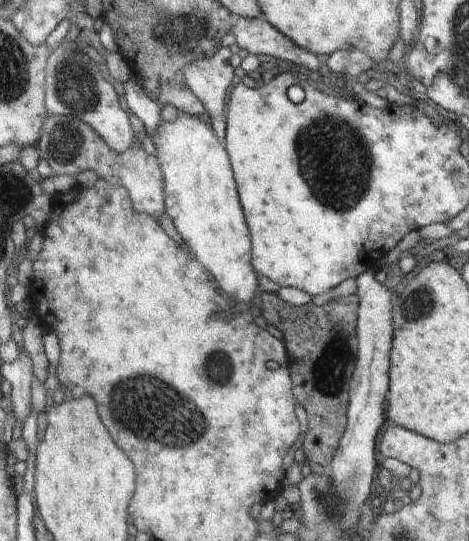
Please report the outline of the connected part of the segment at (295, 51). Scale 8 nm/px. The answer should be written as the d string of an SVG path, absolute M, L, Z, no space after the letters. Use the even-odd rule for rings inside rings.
M234 17L231 33L236 37L236 43L248 53L256 56L260 53L272 55L318 71L320 61L316 54L296 45L289 37L272 27L264 17Z

